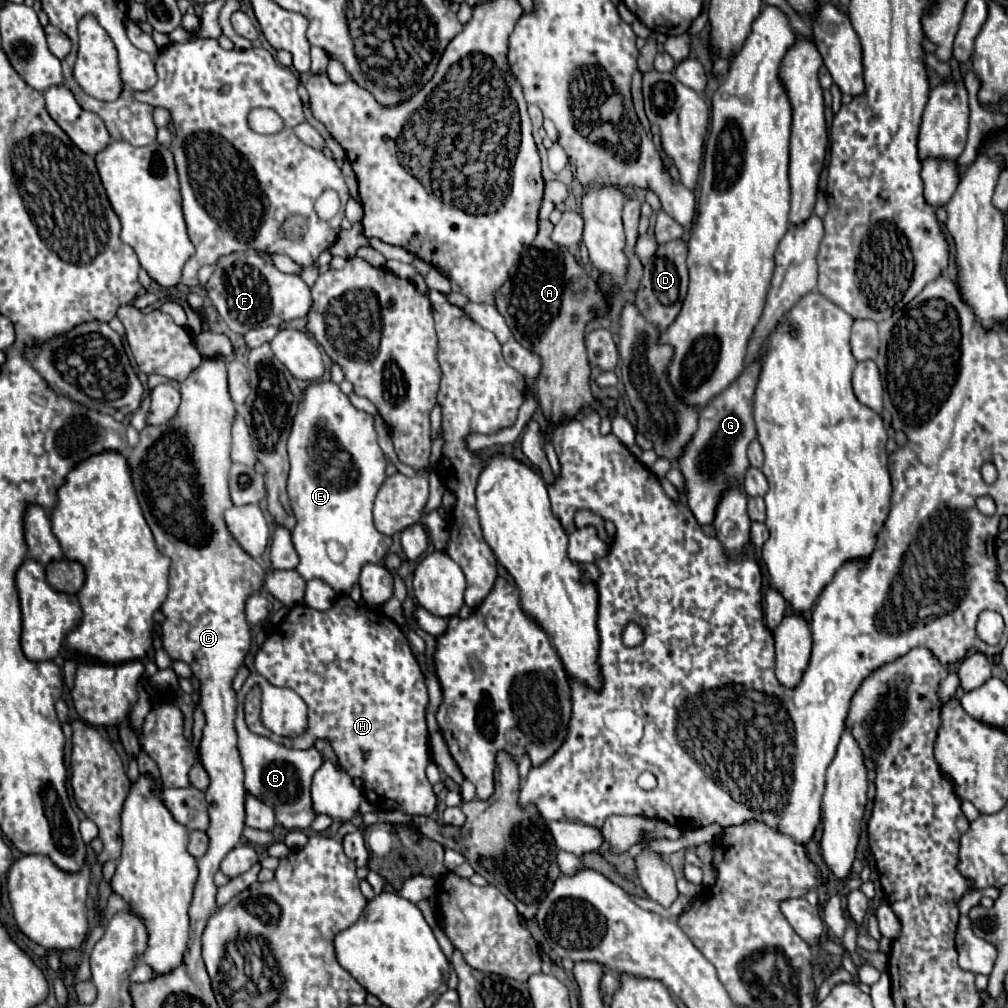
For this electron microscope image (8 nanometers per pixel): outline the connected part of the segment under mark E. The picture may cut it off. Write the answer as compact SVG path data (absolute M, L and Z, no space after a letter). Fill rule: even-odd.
M313 381L303 393L303 403L295 413L295 423L287 441L291 473L287 481L287 493L291 499L297 525L291 531L293 545L297 545L299 565L297 573L305 579L323 579L337 593L349 593L359 579L359 571L367 563L381 563L391 547L391 537L379 533L373 523L373 503L379 487L385 481L387 457L377 443L377 433L373 427L373 417L365 411L353 407L349 397L333 381ZM327 541L337 541L345 549L345 559L335 563L327 555Z

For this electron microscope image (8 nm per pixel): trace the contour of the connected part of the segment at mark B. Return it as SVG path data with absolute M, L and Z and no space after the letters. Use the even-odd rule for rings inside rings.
M251 673L243 685L243 689L237 693L237 717L235 717L235 729L237 729L237 749L243 761L243 769L245 769L245 791L249 795L259 797L261 801L269 801L273 803L275 809L275 817L277 823L281 823L285 829L299 829L305 831L309 829L311 821L315 819L315 811L311 805L311 779L317 773L317 769L323 763L323 757L319 755L317 749L309 749L309 751L297 751L297 749L285 749L283 745L267 739L267 737L259 737L255 733L251 733L245 725L243 719L243 701L247 691L255 685L261 683L259 675Z

